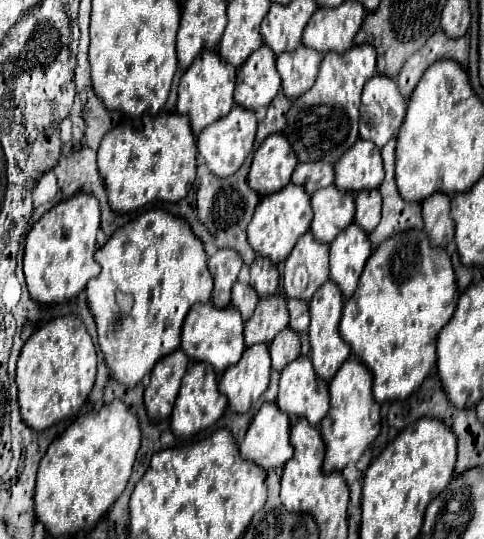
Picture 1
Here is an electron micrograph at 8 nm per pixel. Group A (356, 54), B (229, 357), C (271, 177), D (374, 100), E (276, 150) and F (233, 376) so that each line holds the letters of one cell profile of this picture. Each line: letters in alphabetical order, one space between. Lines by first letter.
A
B
C E
D
F

